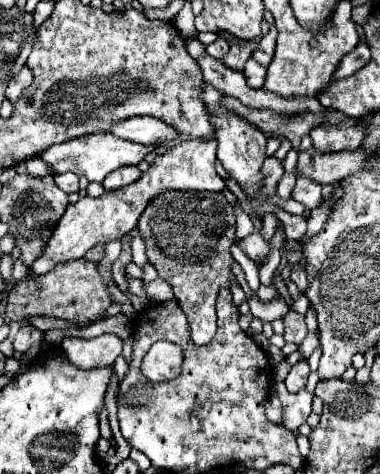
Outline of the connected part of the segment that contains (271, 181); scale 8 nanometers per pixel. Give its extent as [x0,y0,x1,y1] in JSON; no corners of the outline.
[264,157,284,195]

